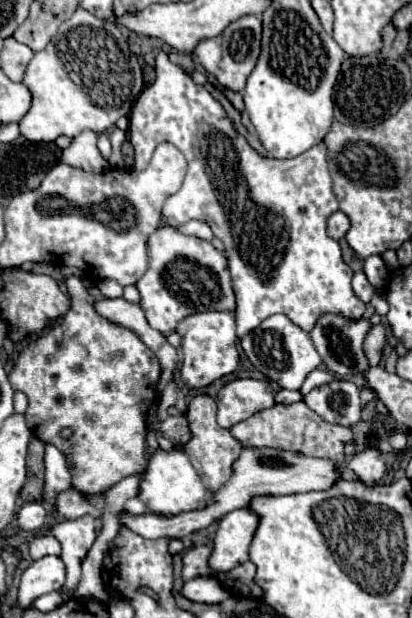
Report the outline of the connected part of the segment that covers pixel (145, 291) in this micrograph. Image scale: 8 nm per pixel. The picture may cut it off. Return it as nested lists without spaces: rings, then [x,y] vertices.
[[[161,226],[149,236],[147,256],[147,270],[135,286],[141,294],[141,308],[151,328],[167,336],[189,314],[205,310],[235,310],[235,292],[227,258],[223,252],[215,250],[211,242],[187,236],[173,226]]]

